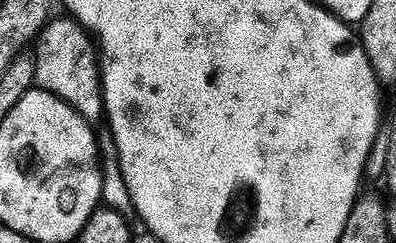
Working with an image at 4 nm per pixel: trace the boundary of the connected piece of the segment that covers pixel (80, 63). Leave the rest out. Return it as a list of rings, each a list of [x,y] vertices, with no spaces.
[[[55,17],[37,39],[36,82],[46,93],[55,94],[81,114],[87,122],[94,124],[97,123],[97,118],[101,119],[104,114],[104,95],[100,85],[100,54],[96,49],[95,39],[86,27],[73,17],[65,17]]]

